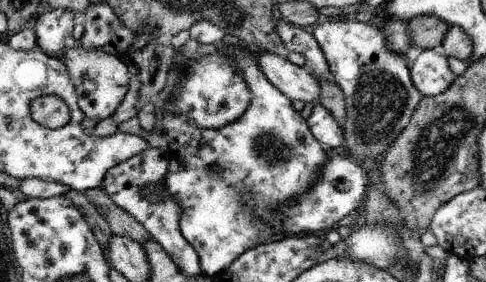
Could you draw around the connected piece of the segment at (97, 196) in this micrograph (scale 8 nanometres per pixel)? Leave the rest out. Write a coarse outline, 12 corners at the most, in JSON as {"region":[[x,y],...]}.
{"region":[[101,187],[84,194],[116,236],[138,243],[152,235],[130,213],[112,203]]}

